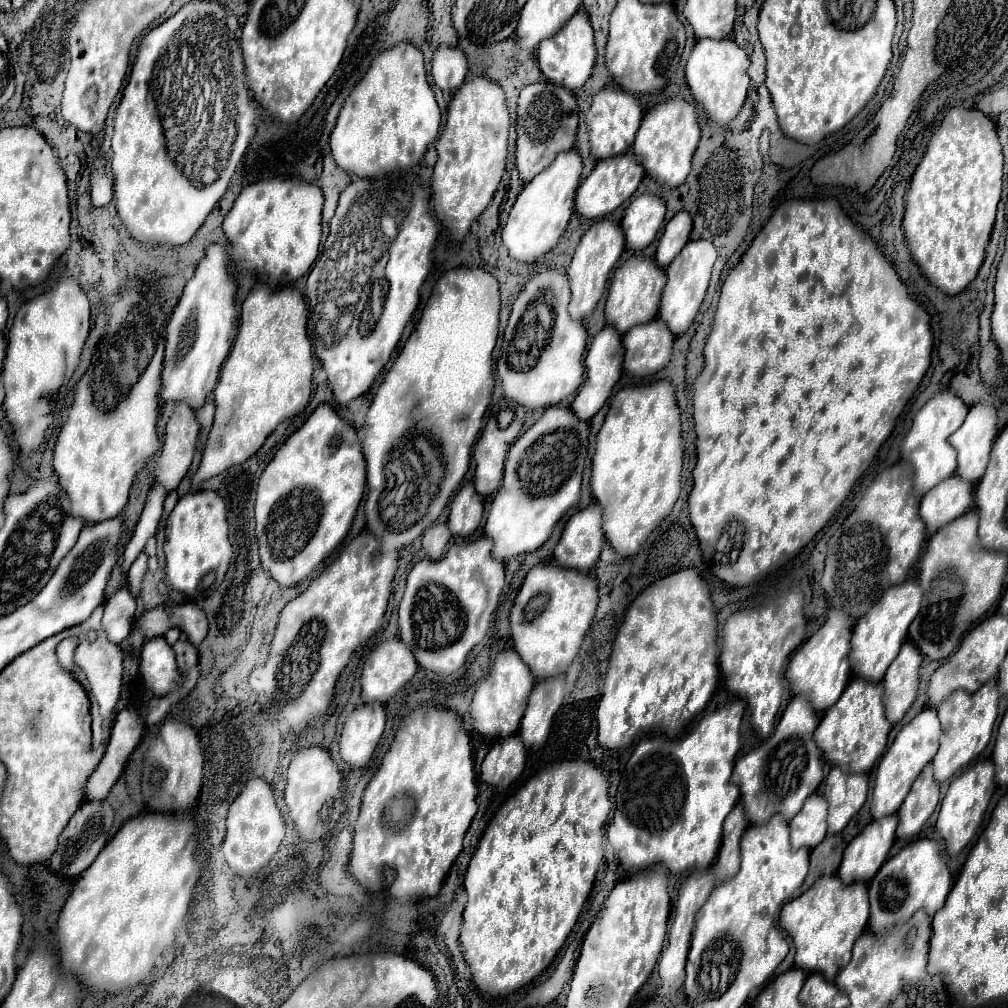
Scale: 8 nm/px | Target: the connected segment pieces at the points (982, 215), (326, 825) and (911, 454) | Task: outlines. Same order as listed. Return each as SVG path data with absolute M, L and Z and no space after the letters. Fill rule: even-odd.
M951 109L937 133L929 139L927 151L917 165L907 195L905 195L905 217L903 229L911 251L911 257L925 273L925 277L943 293L961 293L975 277L985 259L985 247L989 243L997 203L1001 199L1001 179L1003 179L1003 151L997 137L995 123L977 109Z
M307 747L295 753L287 769L287 789L285 789L285 803L289 807L289 817L295 823L295 829L303 839L317 841L321 839L333 823L337 823L337 803L339 803L339 785L341 773L331 759L329 751L321 747Z
M947 389L933 395L913 417L913 425L901 443L901 459L909 461L915 469L913 487L919 497L923 497L929 489L933 489L933 485L941 483L945 477L951 477L955 473L957 453L947 439L963 423L967 411L969 407L961 401L961 397Z

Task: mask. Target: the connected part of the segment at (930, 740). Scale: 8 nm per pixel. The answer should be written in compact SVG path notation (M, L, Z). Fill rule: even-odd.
M925 709L917 717L913 717L895 737L895 741L889 745L885 755L881 757L877 765L877 777L875 777L875 789L873 789L873 803L871 803L871 815L875 819L881 819L889 813L895 813L905 795L909 793L913 781L921 773L921 769L931 763L939 749L939 737L941 737L941 727L937 719L935 709Z

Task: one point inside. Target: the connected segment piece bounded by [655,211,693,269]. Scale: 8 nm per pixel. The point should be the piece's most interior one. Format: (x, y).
(676, 234)

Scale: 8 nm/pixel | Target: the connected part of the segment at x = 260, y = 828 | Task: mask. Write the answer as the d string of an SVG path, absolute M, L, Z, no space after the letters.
M255 777L251 779L239 797L231 803L227 815L227 835L223 841L223 855L229 869L239 877L257 875L277 853L285 837L285 823L275 805L273 791L267 781Z

